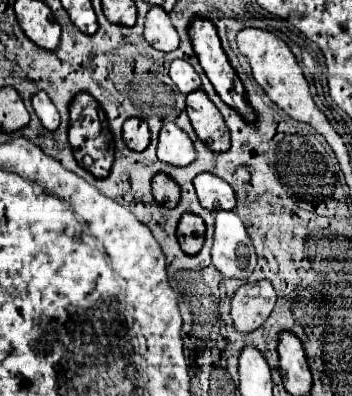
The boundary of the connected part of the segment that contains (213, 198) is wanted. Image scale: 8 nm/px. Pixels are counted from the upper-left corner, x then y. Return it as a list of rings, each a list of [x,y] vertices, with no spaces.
[[[210,172],[198,174],[194,178],[194,188],[200,198],[200,204],[208,210],[232,210],[236,200],[234,200],[234,190],[228,182],[224,182],[218,176],[212,176]]]

